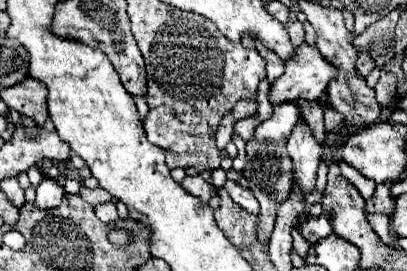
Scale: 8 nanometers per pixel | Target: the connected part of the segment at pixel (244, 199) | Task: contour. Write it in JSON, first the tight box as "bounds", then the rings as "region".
{"bounds":[224,183,260,215],"region":[[[226,183],[224,189],[230,193],[232,201],[236,201],[240,207],[250,211],[252,215],[260,215],[260,205],[256,203],[256,197],[252,195],[252,191],[242,189],[238,183]]]}

